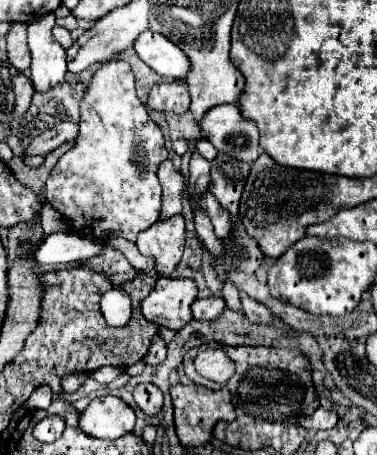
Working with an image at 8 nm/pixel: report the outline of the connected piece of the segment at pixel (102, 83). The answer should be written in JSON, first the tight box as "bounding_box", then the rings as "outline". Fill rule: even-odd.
{"bounding_box":[47,59,167,241],"outline":[[[111,59],[101,65],[81,103],[81,133],[73,149],[69,149],[55,165],[47,179],[47,199],[61,211],[69,223],[109,223],[105,237],[121,235],[135,241],[137,233],[151,227],[159,219],[161,185],[157,181],[157,167],[167,159],[167,149],[161,129],[147,115],[147,109],[135,95],[135,79],[127,61]]]}

